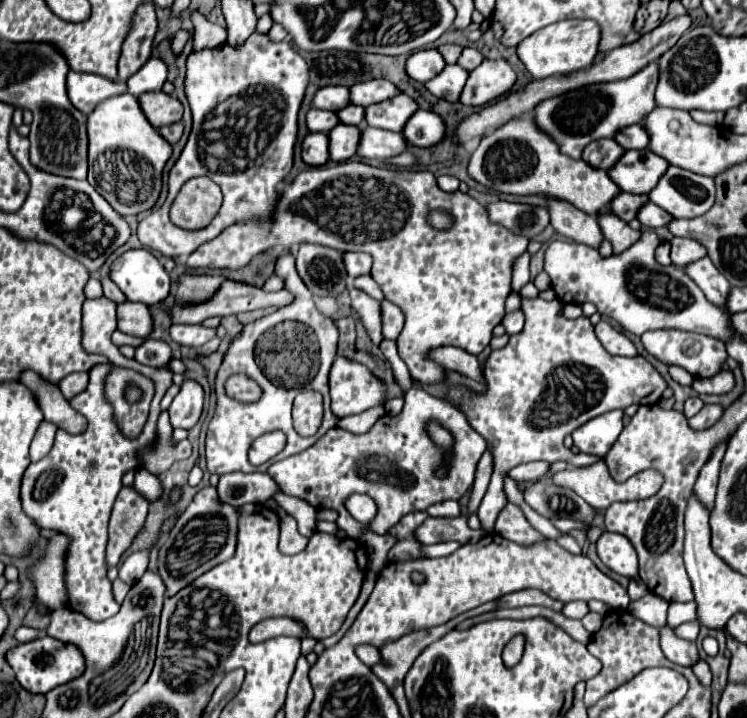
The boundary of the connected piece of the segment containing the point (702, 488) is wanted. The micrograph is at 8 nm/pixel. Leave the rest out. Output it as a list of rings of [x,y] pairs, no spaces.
[[[722,443],[722,447],[716,449],[716,453],[712,453],[712,459],[708,459],[708,463],[702,467],[698,481],[694,485],[694,495],[698,497],[698,501],[712,511],[714,509],[714,495],[716,495],[716,483],[718,483],[718,469],[720,469],[720,459],[726,451],[726,443]]]

